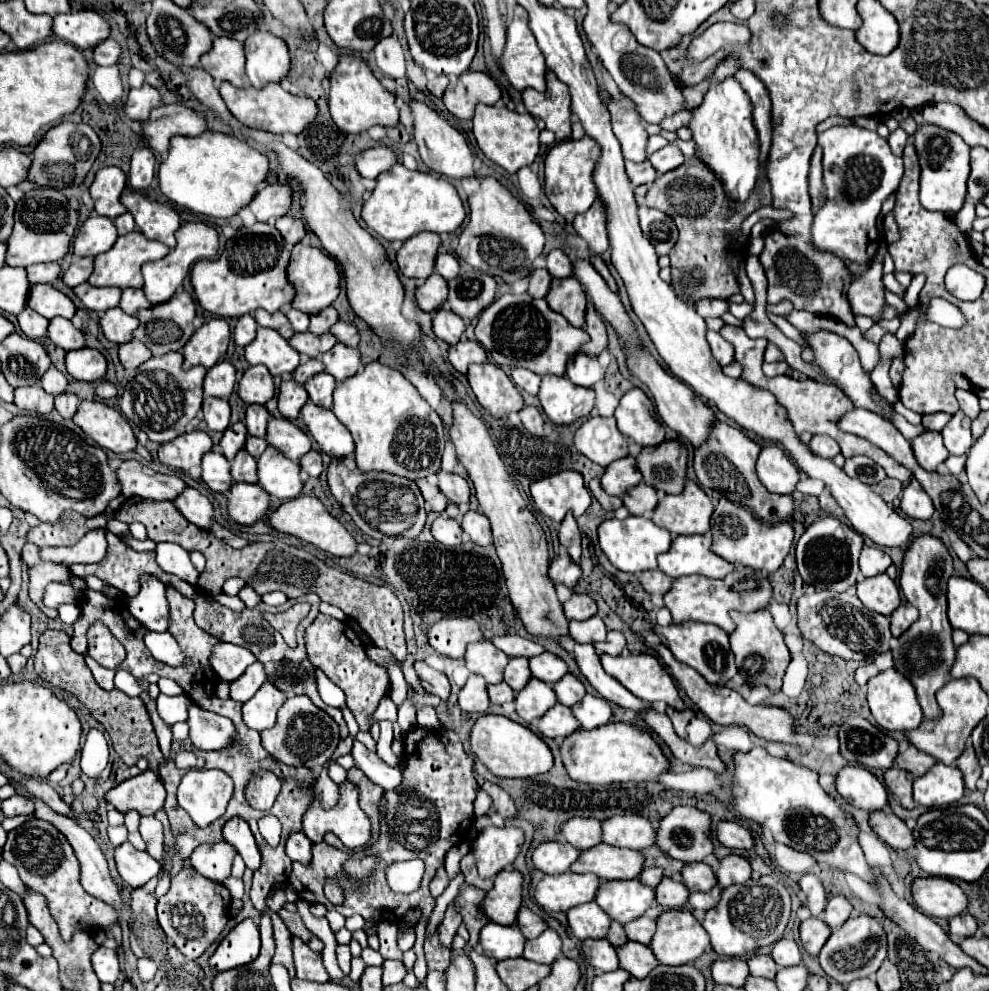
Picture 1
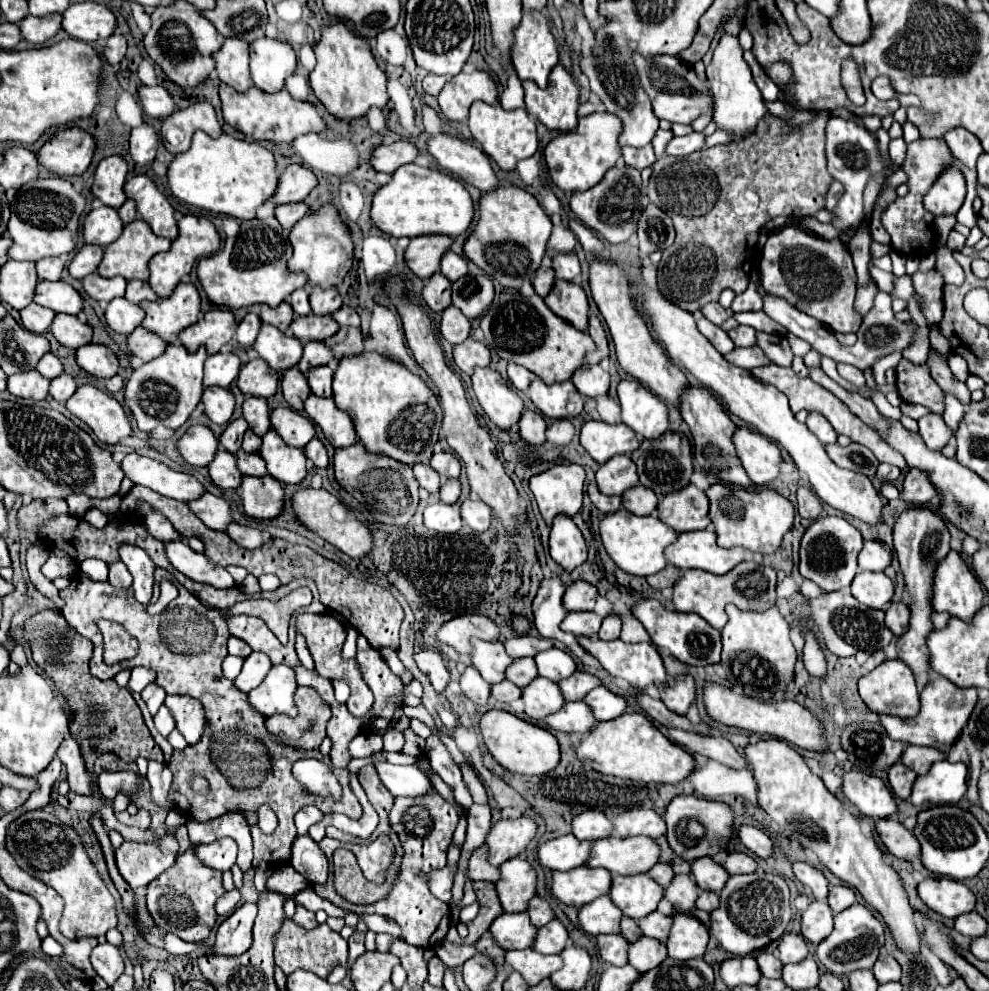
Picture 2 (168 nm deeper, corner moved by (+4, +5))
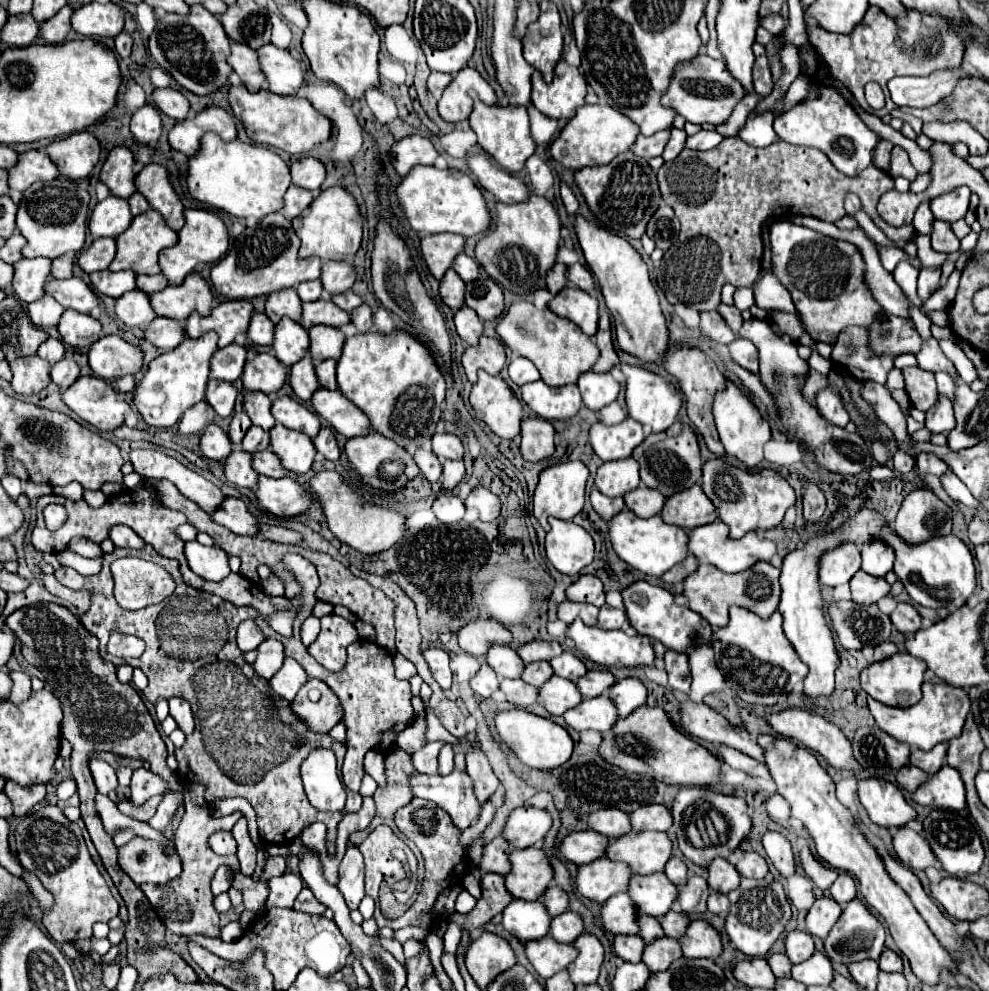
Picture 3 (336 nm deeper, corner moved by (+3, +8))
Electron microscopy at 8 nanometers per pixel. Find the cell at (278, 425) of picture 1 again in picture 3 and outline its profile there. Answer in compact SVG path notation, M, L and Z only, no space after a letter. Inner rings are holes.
M281 396L279 400L275 400L271 412L273 412L275 420L281 422L283 426L293 428L293 430L303 430L311 438L315 438L321 428L319 416L315 412L307 410L305 404L297 402L295 398L289 398L289 396Z

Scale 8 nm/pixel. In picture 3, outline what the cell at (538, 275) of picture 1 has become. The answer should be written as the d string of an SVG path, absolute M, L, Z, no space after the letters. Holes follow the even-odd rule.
M555 264L547 272L547 290L555 296L567 286L567 266L565 264Z

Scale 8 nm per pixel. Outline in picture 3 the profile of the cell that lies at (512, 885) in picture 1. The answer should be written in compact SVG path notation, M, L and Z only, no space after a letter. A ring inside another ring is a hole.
M523 848L511 852L511 872L505 876L507 890L513 898L539 900L553 882L553 868L543 848Z

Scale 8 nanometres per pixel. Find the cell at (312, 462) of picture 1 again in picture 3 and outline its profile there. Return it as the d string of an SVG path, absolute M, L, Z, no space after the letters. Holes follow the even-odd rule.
M321 428L321 432L313 438L317 452L321 452L327 460L339 460L341 450L335 438L335 432L331 428Z

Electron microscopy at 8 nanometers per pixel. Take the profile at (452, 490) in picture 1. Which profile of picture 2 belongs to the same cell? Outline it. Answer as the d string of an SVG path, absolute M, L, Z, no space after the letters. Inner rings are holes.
M434 453L430 465L444 479L458 479L460 475L460 463L452 453Z

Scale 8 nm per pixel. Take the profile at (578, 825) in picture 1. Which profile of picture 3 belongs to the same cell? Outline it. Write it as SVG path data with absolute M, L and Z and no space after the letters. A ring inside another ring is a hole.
M607 808L591 814L589 828L607 836L607 838L621 838L623 834L631 832L631 820L629 814L617 808Z

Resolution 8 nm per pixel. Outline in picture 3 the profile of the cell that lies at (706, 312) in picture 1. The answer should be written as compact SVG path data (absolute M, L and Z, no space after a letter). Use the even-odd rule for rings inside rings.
M721 304L717 310L723 314L723 318L725 318L727 326L729 326L735 334L739 334L739 330L741 330L741 326L743 326L741 312L739 312L739 310L735 310L735 306L725 306L725 304Z

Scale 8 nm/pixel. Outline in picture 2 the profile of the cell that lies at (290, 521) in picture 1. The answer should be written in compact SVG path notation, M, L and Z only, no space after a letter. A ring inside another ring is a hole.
M300 489L292 495L292 513L294 517L312 533L322 537L326 543L338 547L350 557L364 557L372 549L372 535L356 517L326 489Z

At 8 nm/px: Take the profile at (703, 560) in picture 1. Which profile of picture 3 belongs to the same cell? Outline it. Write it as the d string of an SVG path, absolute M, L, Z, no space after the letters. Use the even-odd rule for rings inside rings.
M715 520L713 524L705 524L705 526L693 528L689 532L689 552L695 554L701 562L713 564L719 570L743 572L743 570L749 570L759 560L767 560L769 562L775 556L777 546L775 546L773 540L761 538L757 532L747 532L743 538L733 540L733 538L729 538L729 526L725 522L721 522L721 520Z

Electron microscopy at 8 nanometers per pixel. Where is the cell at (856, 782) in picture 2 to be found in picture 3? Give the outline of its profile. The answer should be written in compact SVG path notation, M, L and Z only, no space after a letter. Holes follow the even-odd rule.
M859 780L859 800L871 822L883 828L903 828L917 818L915 808L905 800L903 792L885 780Z

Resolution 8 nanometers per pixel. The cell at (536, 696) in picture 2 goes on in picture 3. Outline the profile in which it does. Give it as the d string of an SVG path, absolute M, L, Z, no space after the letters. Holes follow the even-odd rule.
M553 676L541 686L539 692L539 702L547 708L549 714L553 716L563 716L567 710L583 702L583 694L579 692L577 684L567 678Z

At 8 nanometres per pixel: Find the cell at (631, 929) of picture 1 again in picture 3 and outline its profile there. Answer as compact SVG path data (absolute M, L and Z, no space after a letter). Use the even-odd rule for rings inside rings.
M667 912L663 918L661 918L661 926L665 930L665 936L669 938L681 938L689 926L689 918L685 914L677 914L677 912Z

